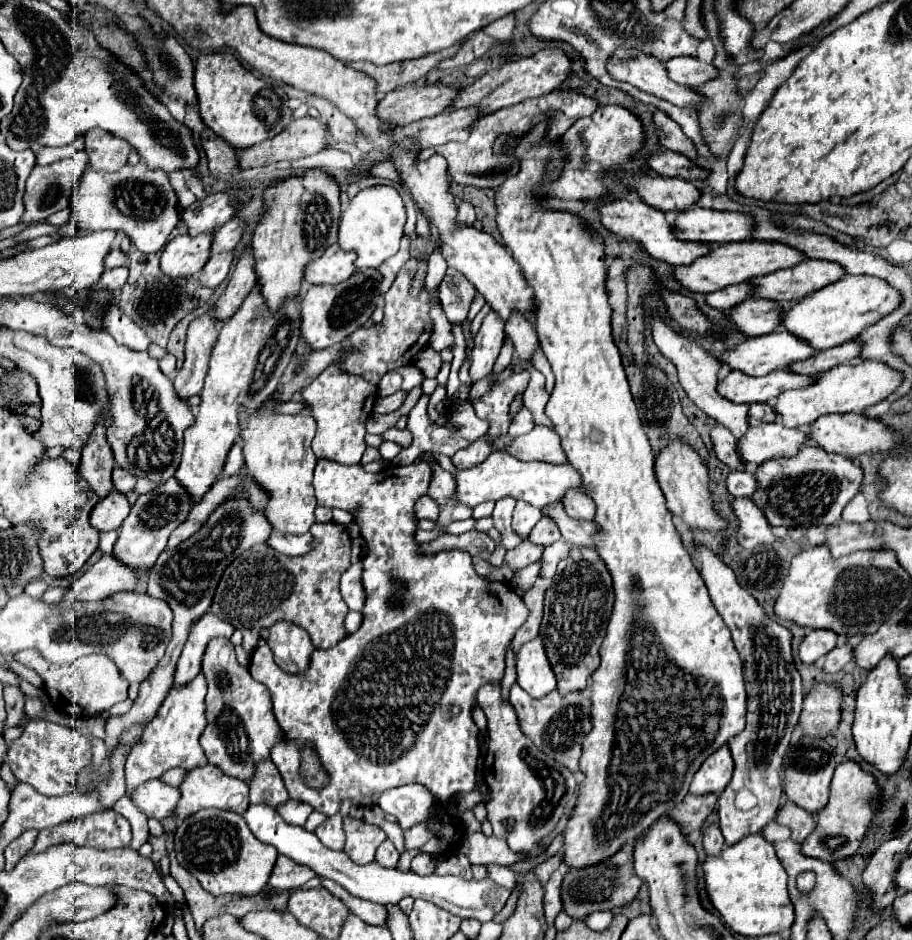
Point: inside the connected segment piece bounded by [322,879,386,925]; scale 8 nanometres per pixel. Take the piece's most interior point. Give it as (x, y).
(369, 912)

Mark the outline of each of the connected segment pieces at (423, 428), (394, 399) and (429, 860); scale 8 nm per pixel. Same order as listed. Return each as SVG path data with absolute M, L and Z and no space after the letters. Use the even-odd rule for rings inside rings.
M423 394L420 397L420 401L416 403L416 407L408 413L406 429L412 433L414 441L412 441L412 447L404 449L398 457L393 459L393 464L401 466L410 465L416 461L416 457L418 457L418 455L422 455L424 451L444 453L444 455L452 457L456 451L466 449L466 447L468 447L468 445L472 445L474 441L488 437L488 427L490 427L490 423L488 423L488 421L484 421L484 419L478 419L478 417L476 417L476 413L474 413L474 409L472 409L472 405L470 405L468 401L456 401L456 403L452 403L452 407L450 407L450 413L452 413L452 415L450 415L450 421L448 421L444 427L438 427L434 421L430 421L428 411L426 411L426 409L428 409L428 403L429 396Z
M404 391L394 393L394 395L388 395L388 397L380 397L380 399L376 401L374 411L376 411L376 413L390 413L390 411L396 411L396 409L402 405L404 397L406 397Z
M418 853L418 855L412 859L410 871L414 871L416 875L432 875L434 869L436 869L436 863L438 863L438 857L436 857L436 855Z

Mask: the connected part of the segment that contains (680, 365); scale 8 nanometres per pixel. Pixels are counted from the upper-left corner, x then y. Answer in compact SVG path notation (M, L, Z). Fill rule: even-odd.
M658 315L652 317L650 321L652 325L652 339L656 343L656 347L660 349L660 353L664 357L668 357L678 371L678 379L680 385L684 387L686 395L696 403L696 407L700 407L708 417L712 417L716 423L724 425L726 429L730 429L734 433L734 437L742 437L748 429L748 405L738 405L732 401L726 401L724 397L720 397L716 393L716 385L718 385L718 367L720 363L706 351L702 349L694 339L674 331L666 321L662 321Z

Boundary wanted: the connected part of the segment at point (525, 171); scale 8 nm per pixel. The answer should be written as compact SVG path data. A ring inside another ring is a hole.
M538 125L530 137L516 141L514 153L520 157L522 169L496 193L496 221L508 251L522 267L536 295L536 333L556 377L546 415L562 439L568 463L582 475L580 489L596 503L594 545L614 585L614 609L600 649L602 663L590 683L592 729L582 741L580 757L584 781L578 785L578 797L562 833L564 847L560 851L562 863L568 869L584 869L606 861L626 841L644 835L662 813L668 813L686 797L690 781L704 759L744 729L746 691L742 661L734 649L730 631L712 605L690 553L682 545L654 477L654 453L642 429L620 353L612 339L612 309L606 293L602 241L584 227L582 219L564 211L544 209L540 207L542 199L532 195L536 183L556 179L564 165L560 139L546 145L540 145L540 139L544 139L544 131Z

